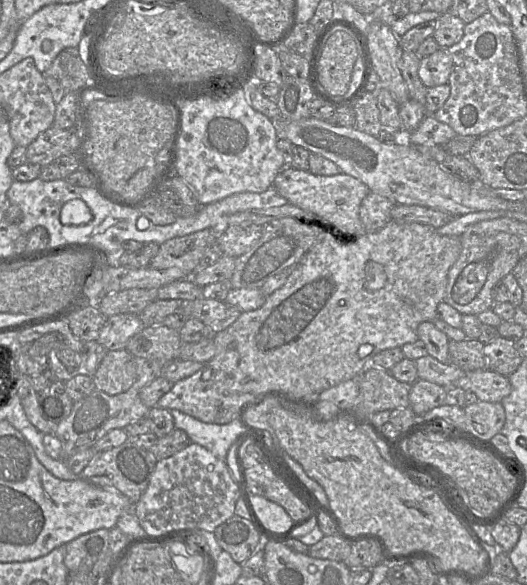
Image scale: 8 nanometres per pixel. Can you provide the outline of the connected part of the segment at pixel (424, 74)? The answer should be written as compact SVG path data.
M439 48L420 59L418 76L427 88L447 84L452 68L452 59L446 48Z

